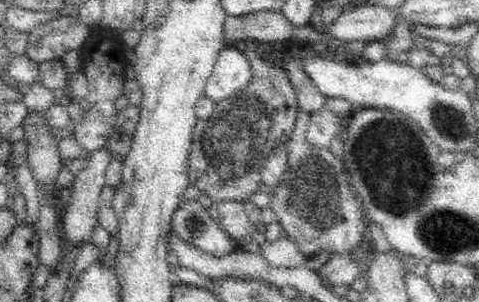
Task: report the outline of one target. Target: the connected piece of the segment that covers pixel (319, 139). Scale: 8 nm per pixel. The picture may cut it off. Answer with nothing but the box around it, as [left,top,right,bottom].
[306,106,346,150]

